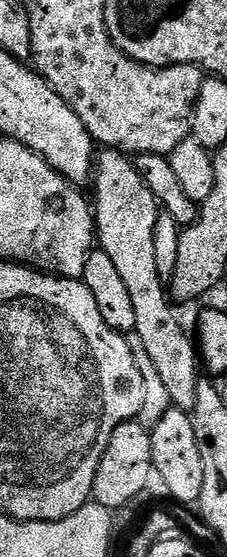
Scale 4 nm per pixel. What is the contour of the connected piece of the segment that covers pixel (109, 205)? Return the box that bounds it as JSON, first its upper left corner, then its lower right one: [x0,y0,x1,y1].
[93,150,201,414]

